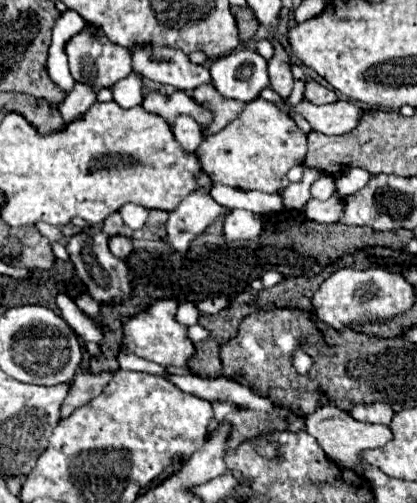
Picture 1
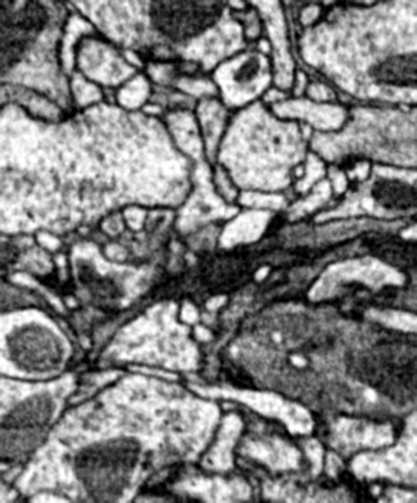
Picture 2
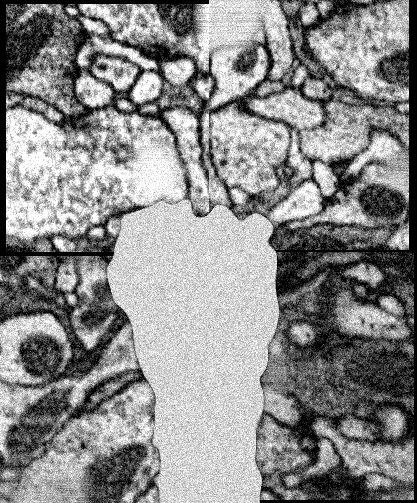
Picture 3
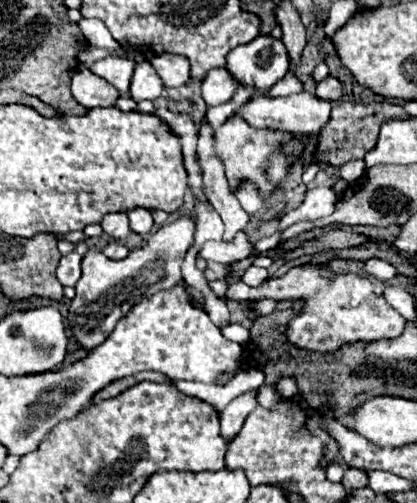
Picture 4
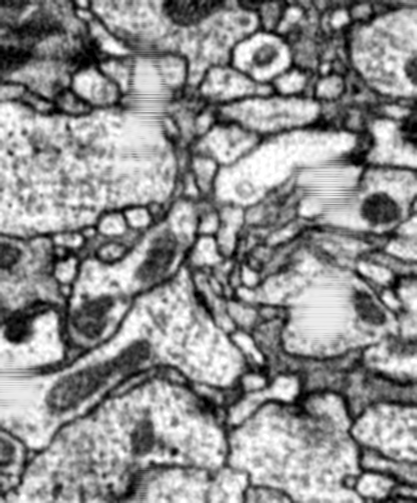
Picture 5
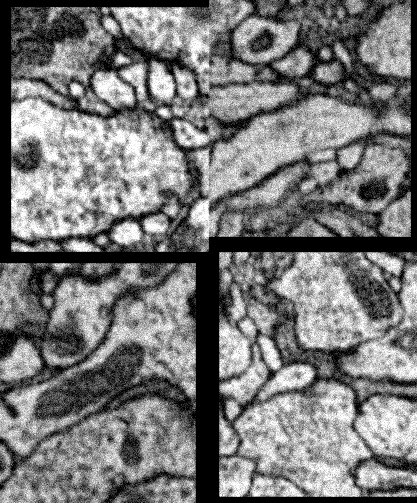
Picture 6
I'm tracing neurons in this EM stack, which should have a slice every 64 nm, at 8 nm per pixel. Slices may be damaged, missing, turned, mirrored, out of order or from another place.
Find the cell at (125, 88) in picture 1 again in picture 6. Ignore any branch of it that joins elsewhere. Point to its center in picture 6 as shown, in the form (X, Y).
(163, 86)

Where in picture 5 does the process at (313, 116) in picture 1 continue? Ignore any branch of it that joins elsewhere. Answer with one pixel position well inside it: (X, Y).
(273, 115)

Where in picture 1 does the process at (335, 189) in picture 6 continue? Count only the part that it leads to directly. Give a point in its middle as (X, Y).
(388, 202)

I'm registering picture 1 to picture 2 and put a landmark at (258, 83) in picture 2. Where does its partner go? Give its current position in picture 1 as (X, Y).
(257, 81)

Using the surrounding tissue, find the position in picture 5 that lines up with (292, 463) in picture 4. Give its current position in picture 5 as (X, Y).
(297, 469)

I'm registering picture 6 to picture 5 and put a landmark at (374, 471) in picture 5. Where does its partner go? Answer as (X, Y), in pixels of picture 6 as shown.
(372, 463)

